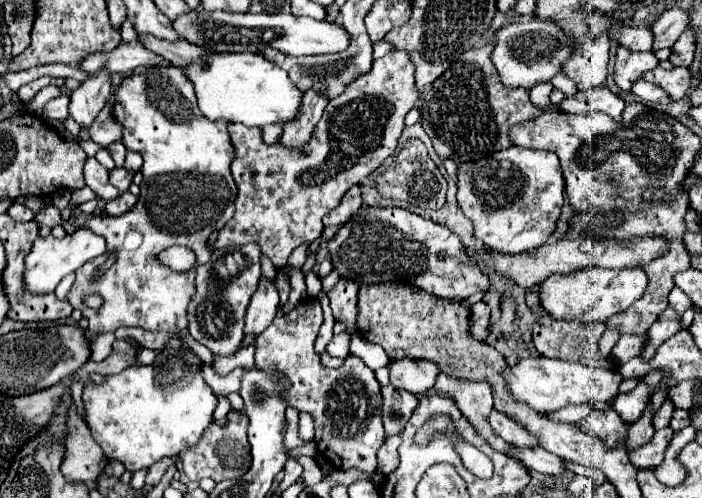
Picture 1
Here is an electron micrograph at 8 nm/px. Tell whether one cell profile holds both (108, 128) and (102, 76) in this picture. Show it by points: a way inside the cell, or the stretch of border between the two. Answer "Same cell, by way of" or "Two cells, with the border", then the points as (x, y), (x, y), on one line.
Two cells, with the border (86, 134), (89, 132), (94, 120), (100, 116), (105, 103), (113, 96)

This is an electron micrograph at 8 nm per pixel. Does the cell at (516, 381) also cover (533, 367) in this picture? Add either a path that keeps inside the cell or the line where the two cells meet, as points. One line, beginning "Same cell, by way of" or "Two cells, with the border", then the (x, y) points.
Same cell, by way of (526, 377)

